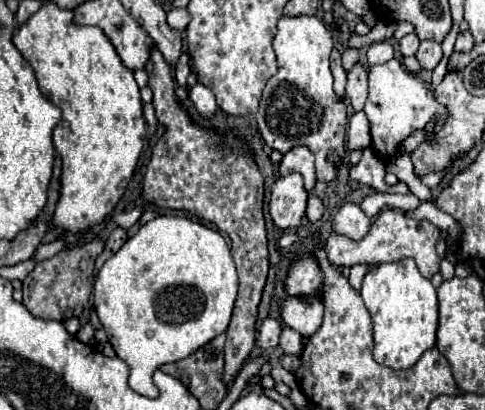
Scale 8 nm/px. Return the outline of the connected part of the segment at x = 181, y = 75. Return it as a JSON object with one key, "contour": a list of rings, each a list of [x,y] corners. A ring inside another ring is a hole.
{"contour":[[[183,53],[181,59],[179,59],[179,65],[177,65],[177,69],[175,69],[175,79],[177,79],[177,85],[181,85],[181,87],[185,87],[185,89],[189,91],[189,85],[187,85],[187,75],[189,75],[187,59],[189,59],[189,55]]]}

